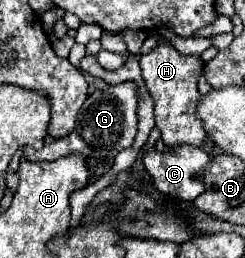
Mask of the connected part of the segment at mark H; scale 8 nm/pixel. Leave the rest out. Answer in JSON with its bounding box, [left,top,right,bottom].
[141,41,205,149]

